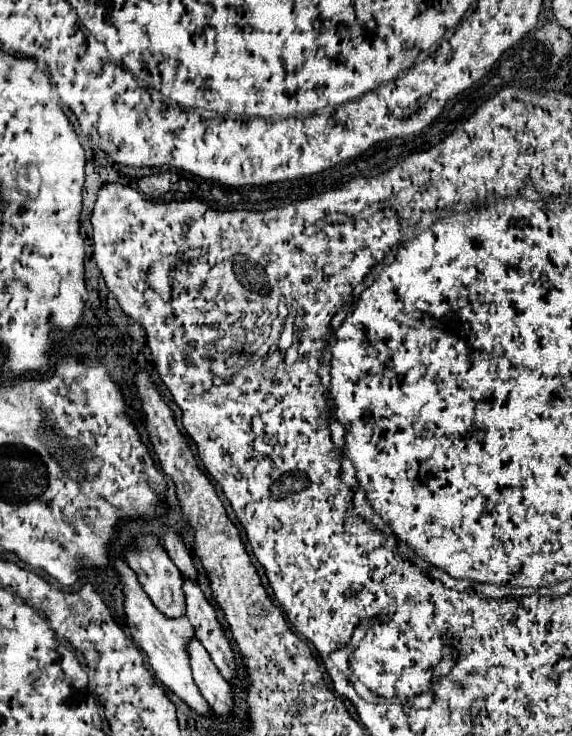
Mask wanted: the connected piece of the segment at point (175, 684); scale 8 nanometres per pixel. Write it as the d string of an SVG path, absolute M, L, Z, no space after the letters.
M115 558L113 560L113 568L119 576L121 582L121 590L125 594L123 606L125 606L125 616L127 616L127 626L129 626L129 634L133 638L133 642L149 656L149 664L155 672L155 678L159 682L163 682L171 692L175 692L181 700L185 700L197 714L207 714L211 708L209 704L203 700L203 696L199 694L193 678L191 678L191 668L189 668L189 660L187 660L187 650L185 644L189 638L195 636L193 626L189 624L189 620L183 616L179 620L171 620L169 616L163 616L155 604L151 604L151 600L147 600L143 586L137 582L135 572L131 572L129 564L123 558Z

